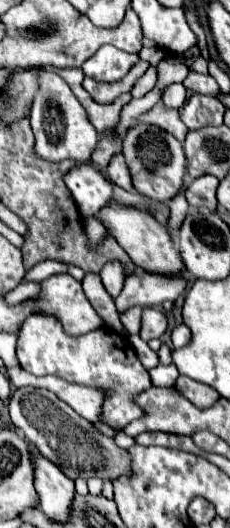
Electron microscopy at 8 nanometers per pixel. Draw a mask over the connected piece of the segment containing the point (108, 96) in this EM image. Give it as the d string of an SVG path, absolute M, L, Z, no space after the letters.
M139 61L139 65L135 65L135 69L131 69L131 73L127 73L127 77L123 77L123 81L117 81L117 83L99 83L99 81L93 81L93 79L85 77L83 87L87 89L87 93L97 103L101 103L101 105L113 103L119 95L129 93L133 89L133 85L143 77L143 73L145 73L147 67L149 67L149 63Z

